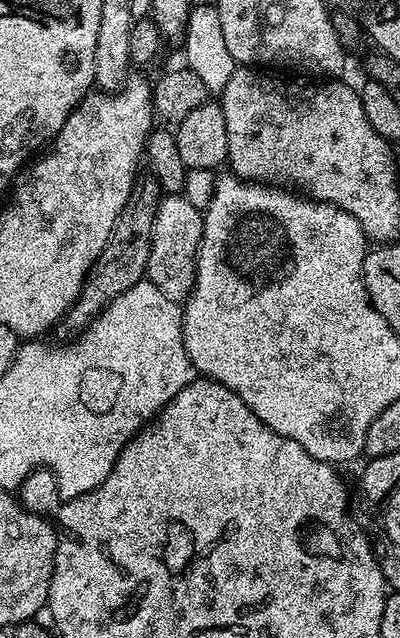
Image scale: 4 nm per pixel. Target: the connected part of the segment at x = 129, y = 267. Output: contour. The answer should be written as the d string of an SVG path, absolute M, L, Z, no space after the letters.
M155 179L147 180L139 182L132 200L124 208L122 215L118 215L114 231L106 247L102 247L102 255L98 255L98 259L90 267L88 276L84 278L84 286L78 299L68 308L64 320L59 322L58 330L60 329L61 335L64 336L61 338L68 339L83 333L92 319L98 316L115 297L122 295L122 291L130 291L134 283L145 280L148 272L152 228L162 196L160 182Z

